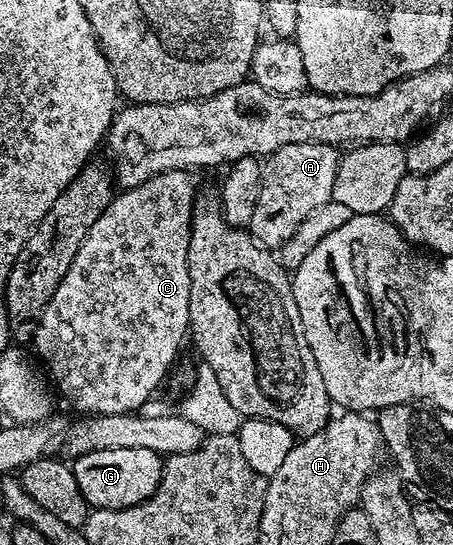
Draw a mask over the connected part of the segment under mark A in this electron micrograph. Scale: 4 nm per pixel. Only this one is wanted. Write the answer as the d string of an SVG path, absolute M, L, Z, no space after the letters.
M332 143L283 145L283 149L264 156L259 201L255 201L255 217L251 217L247 228L249 234L262 247L282 248L310 213L333 201L338 162L339 151Z

